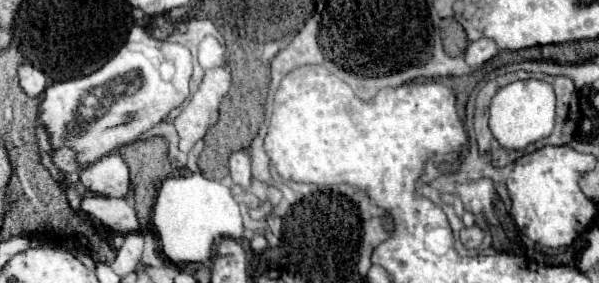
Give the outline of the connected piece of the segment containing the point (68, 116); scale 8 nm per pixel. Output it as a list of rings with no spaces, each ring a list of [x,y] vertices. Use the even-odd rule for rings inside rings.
[[[133,27],[121,49],[99,71],[87,77],[53,83],[45,89],[45,99],[41,103],[41,119],[45,123],[49,141],[59,143],[59,147],[75,147],[75,151],[79,151],[77,159],[81,165],[93,163],[95,159],[101,159],[103,155],[119,149],[121,145],[137,141],[141,133],[155,127],[169,115],[171,109],[181,105],[189,97],[191,71],[193,63],[187,47],[169,41],[159,41],[151,37],[143,27]]]

